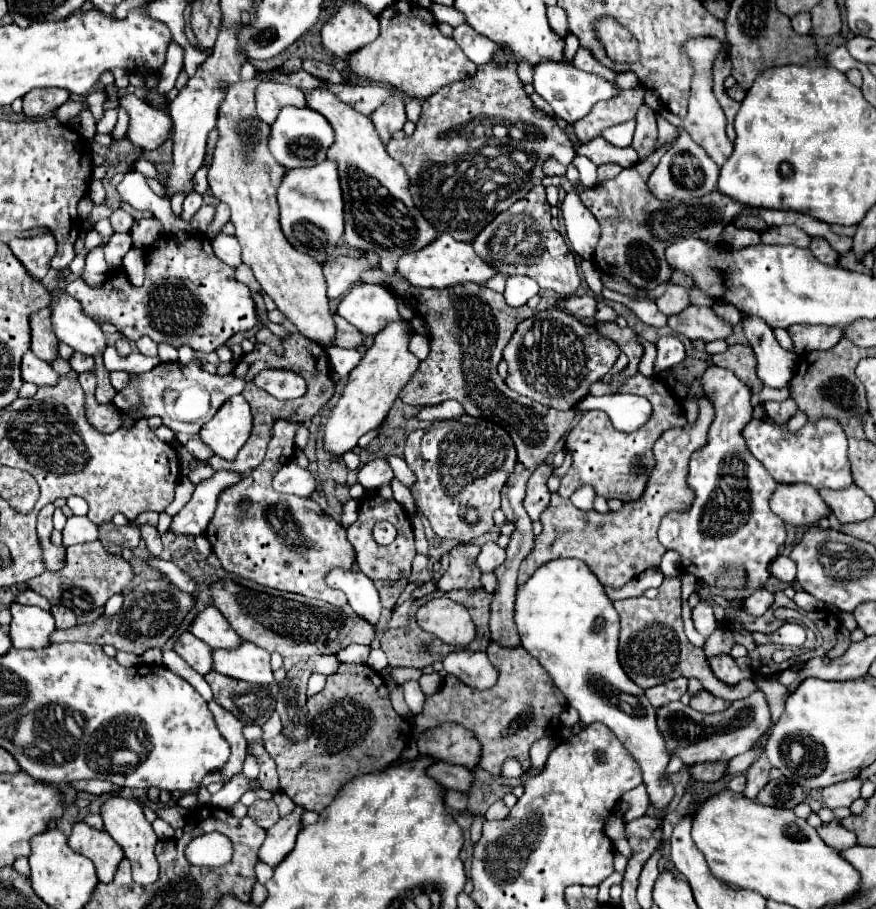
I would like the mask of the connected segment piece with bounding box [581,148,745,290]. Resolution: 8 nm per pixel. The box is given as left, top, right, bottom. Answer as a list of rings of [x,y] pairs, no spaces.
[[[665,148],[653,152],[643,162],[625,168],[613,180],[601,182],[591,190],[581,194],[581,202],[585,208],[597,218],[601,226],[601,238],[593,256],[597,268],[605,274],[613,274],[625,278],[629,284],[653,290],[663,282],[671,280],[673,268],[665,258],[665,248],[675,240],[683,238],[701,238],[709,246],[719,242],[719,236],[725,226],[729,226],[735,216],[745,208],[743,202],[737,202],[719,190],[713,190],[707,196],[693,198],[689,202],[661,202],[647,190],[647,178],[655,170]]]

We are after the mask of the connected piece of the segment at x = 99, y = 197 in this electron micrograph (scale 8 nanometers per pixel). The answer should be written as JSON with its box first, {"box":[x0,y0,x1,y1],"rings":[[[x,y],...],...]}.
{"box":[88,179,106,205],"rings":[[[92,179],[89,186],[88,197],[94,202],[96,205],[104,202],[106,198],[106,192],[103,184],[98,179]]]}

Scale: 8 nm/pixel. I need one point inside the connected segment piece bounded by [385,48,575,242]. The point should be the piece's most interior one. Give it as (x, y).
(462, 176)

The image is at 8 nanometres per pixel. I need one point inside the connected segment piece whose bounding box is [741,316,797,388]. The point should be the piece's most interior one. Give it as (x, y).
(775, 366)

